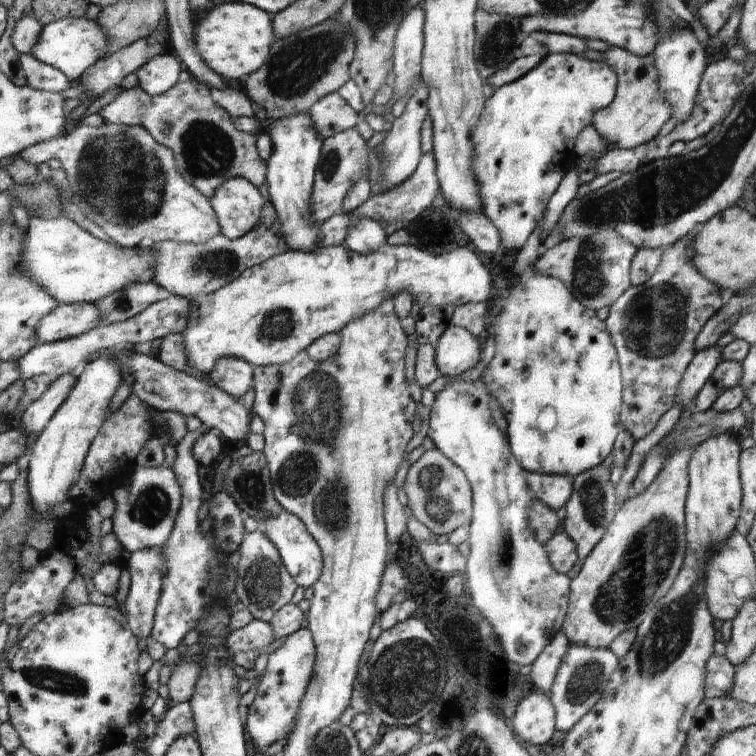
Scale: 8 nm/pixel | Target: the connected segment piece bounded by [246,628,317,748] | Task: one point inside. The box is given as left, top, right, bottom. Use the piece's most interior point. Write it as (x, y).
(272, 715)

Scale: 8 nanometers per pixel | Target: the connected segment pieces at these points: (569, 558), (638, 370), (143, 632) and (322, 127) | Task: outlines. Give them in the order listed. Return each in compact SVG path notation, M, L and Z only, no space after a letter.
M560 528L552 535L552 538L545 544L545 551L550 559L550 564L556 572L568 574L572 566L578 562L577 545L574 540Z
M687 235L682 236L673 247L664 251L656 272L644 284L634 287L630 292L626 292L624 298L618 299L610 307L606 318L606 328L610 326L610 338L617 352L624 384L620 422L635 441L650 434L658 420L672 408L674 394L678 394L682 376L685 375L696 354L694 343L697 342L697 336L701 334L712 316L725 306L719 287L702 276L698 268L692 264L690 246L692 240Z
M163 546L146 548L128 554L125 567L131 576L131 587L126 598L126 620L129 621L130 632L133 632L138 640L148 638L153 629L156 606L162 592L162 576L164 576L164 552Z
M339 91L318 100L318 103L310 110L310 116L318 132L322 132L322 136L326 138L338 135L358 124L358 114L340 96Z

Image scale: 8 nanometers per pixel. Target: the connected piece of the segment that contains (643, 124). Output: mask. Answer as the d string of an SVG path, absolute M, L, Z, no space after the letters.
M608 44L602 62L614 70L618 77L616 94L610 106L594 112L592 126L602 138L606 138L613 148L632 149L640 147L654 139L660 128L668 122L673 109L661 92L661 74L657 70L653 54L648 56L634 56L632 52Z

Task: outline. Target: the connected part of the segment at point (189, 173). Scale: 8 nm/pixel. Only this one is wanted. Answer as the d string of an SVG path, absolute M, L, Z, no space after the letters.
M193 78L174 84L170 91L158 96L146 94L139 86L131 89L122 88L112 102L102 107L99 114L108 123L145 128L157 141L172 150L176 157L178 172L206 197L212 198L217 189L226 183L226 180L233 178L240 177L249 180L250 184L259 189L266 184L268 165L261 159L258 152L257 135L240 132L234 128L233 119L228 112L212 100L209 86Z

